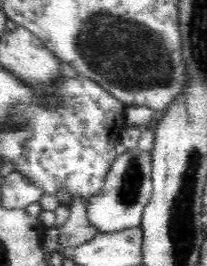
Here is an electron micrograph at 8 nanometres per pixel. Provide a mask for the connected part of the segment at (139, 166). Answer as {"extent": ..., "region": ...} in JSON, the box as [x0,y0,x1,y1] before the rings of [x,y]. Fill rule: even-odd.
{"extent":[86,148,153,233],"region":[[[140,148],[130,149],[126,153],[117,156],[111,171],[107,175],[107,181],[104,182],[102,193],[98,197],[94,197],[86,206],[90,225],[93,225],[97,229],[97,233],[114,233],[114,231],[141,227],[144,208],[148,205],[149,199],[153,194],[152,171],[152,156],[140,150]]]}

